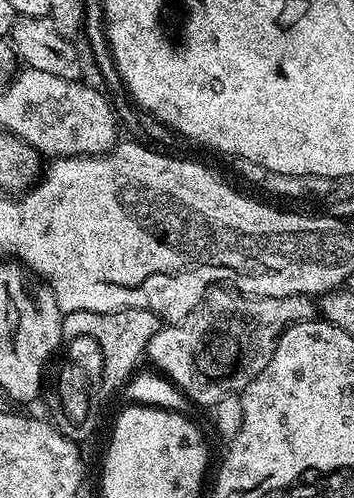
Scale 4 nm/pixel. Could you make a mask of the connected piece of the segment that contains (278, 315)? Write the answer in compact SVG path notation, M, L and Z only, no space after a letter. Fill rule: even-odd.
M216 285L211 288L211 297L205 298L203 302L197 306L196 310L192 312L188 318L183 319L180 323L173 323L171 325L161 326L158 333L154 333L154 337L150 341L148 350L146 352L146 359L155 370L159 371L161 375L165 375L174 386L177 387L182 393L186 393L186 397L191 399L196 404L197 408L208 409L215 408L217 403L223 403L225 399L235 396L237 393L243 392L246 385L250 385L250 381L254 381L254 377L258 377L258 373L262 373L262 369L266 369L266 365L270 361L270 357L274 357L274 349L278 345L278 341L282 337L282 333L289 325L301 321L307 321L313 318L314 303L309 296L306 295L291 295L290 297L262 297L261 295L245 295L243 291L233 289L228 285Z

